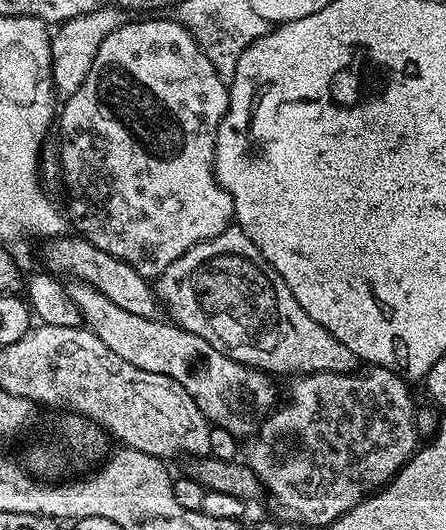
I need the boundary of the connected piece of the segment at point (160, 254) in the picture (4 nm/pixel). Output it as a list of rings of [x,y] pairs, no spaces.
[[[177,19],[170,21],[130,21],[127,20],[119,29],[112,31],[100,43],[100,51],[96,51],[96,59],[92,59],[92,67],[80,83],[80,91],[65,98],[60,112],[56,117],[56,129],[62,132],[62,146],[56,149],[58,154],[58,167],[60,170],[60,182],[66,188],[66,205],[64,213],[72,226],[73,232],[83,237],[92,247],[100,247],[100,251],[108,251],[108,255],[116,255],[128,267],[136,267],[140,275],[147,279],[157,279],[163,271],[184,251],[188,251],[196,243],[212,239],[220,235],[220,231],[231,228],[234,221],[234,204],[232,195],[220,187],[220,183],[214,174],[214,152],[216,151],[216,135],[224,115],[228,111],[230,91],[227,82],[218,78],[218,72],[212,67],[212,63],[200,51],[193,35],[182,26]]]

